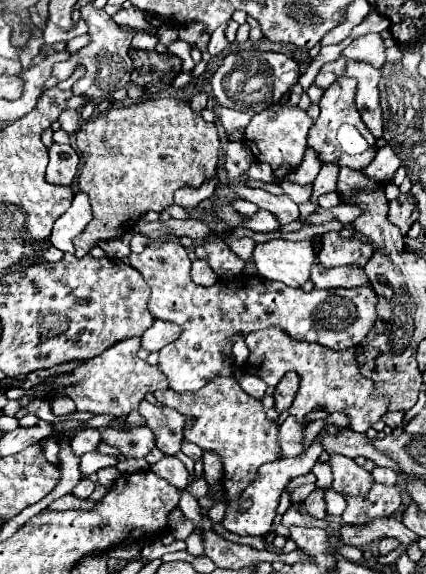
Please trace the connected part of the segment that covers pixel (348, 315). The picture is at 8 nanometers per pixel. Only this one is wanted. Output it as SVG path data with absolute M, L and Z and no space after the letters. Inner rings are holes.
M151 241L143 253L129 255L129 265L135 267L143 275L147 285L151 287L151 299L149 299L147 309L153 313L153 317L171 321L171 323L183 327L183 333L179 335L179 339L175 339L171 345L167 345L159 351L159 367L167 375L169 387L177 393L195 391L195 389L201 389L203 385L207 385L207 381L213 381L215 377L233 375L233 367L225 359L225 355L231 351L231 335L233 333L241 331L247 335L257 329L279 325L283 331L287 331L291 337L295 337L299 341L319 343L329 349L347 349L347 347L359 345L359 341L363 341L363 337L367 337L367 333L375 325L379 297L375 297L375 293L369 285L357 287L357 289L327 289L327 291L313 289L313 291L305 293L303 289L293 289L283 283L267 281L257 275L247 275L247 277L239 277L239 279L219 279L226 280L226 282L219 281L213 287L203 287L191 281L191 259L187 255L185 247L177 241Z

